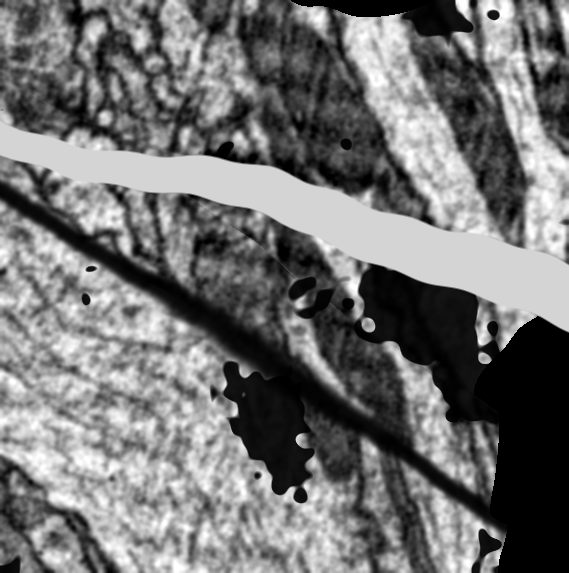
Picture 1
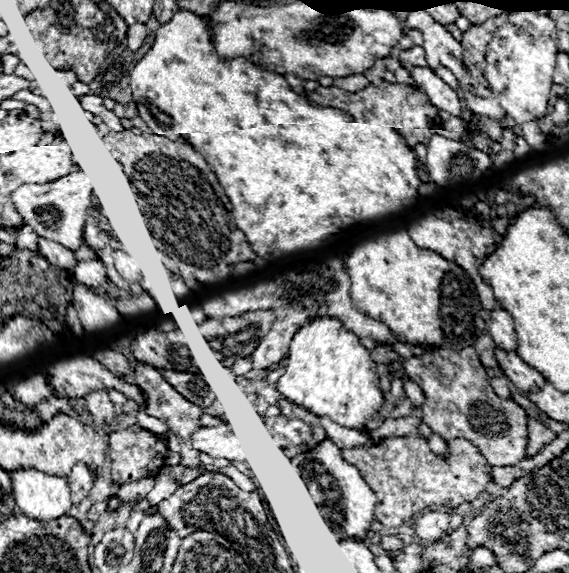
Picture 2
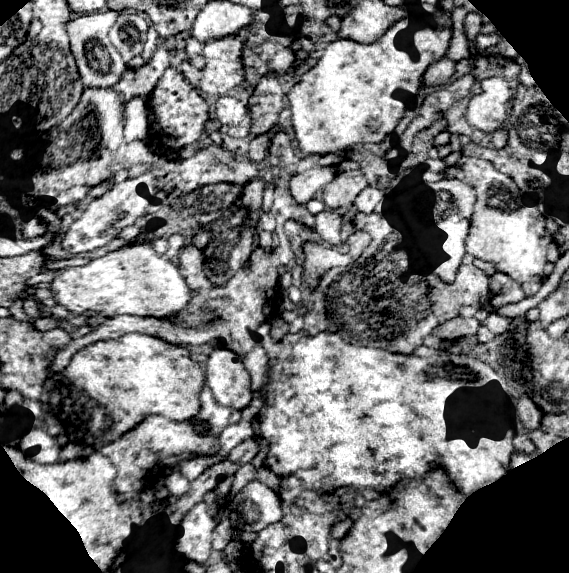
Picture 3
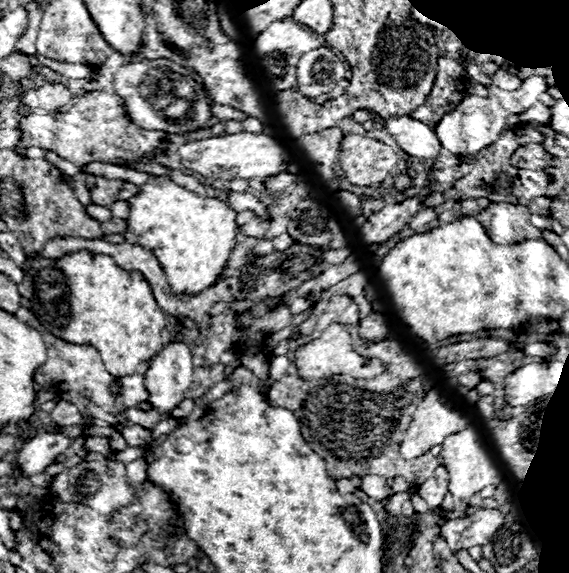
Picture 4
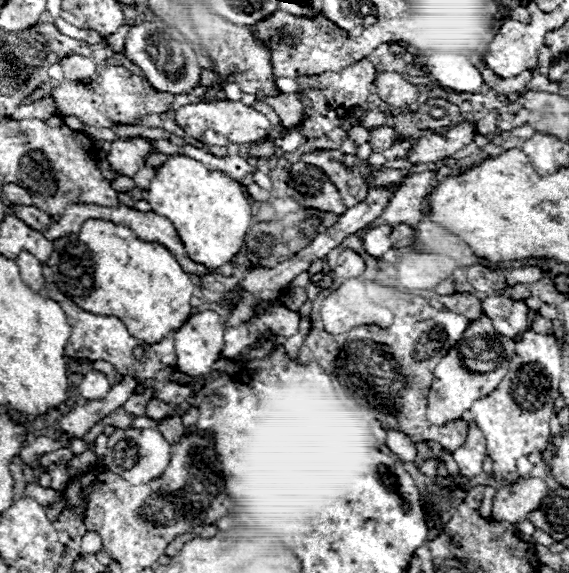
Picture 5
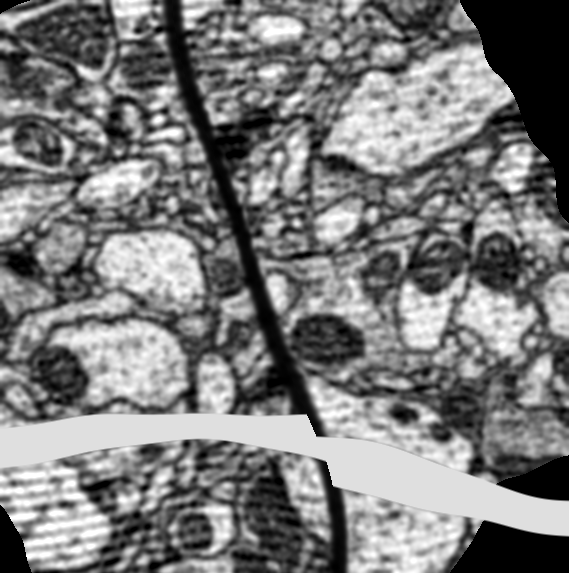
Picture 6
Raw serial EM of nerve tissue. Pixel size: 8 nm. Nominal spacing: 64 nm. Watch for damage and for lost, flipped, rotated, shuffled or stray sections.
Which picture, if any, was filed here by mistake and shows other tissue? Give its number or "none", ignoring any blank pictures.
1

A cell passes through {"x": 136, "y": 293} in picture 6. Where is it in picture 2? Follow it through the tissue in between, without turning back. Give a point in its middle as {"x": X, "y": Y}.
{"x": 326, "y": 371}

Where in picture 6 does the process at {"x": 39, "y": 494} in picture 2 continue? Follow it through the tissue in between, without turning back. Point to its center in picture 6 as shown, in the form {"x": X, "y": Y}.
{"x": 274, "y": 29}

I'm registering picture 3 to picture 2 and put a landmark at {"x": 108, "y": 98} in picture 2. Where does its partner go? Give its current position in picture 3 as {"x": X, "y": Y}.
{"x": 494, "y": 341}

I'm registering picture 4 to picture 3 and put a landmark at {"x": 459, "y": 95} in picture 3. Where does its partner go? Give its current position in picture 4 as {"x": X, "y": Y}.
{"x": 528, "y": 352}

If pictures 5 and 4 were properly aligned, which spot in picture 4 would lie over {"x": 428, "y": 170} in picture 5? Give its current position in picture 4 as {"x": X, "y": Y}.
{"x": 383, "y": 244}

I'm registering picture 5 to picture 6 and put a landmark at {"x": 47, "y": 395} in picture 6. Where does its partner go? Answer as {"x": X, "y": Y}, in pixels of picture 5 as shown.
{"x": 57, "y": 282}

